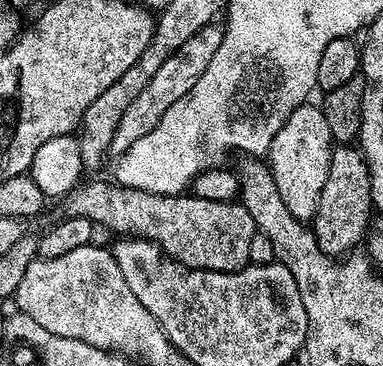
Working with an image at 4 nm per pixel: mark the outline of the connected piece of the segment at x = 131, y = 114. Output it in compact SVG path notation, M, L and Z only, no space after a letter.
M219 23L202 26L202 30L194 34L194 38L186 38L176 54L162 62L162 67L154 74L154 78L150 78L146 90L142 90L142 94L138 94L138 98L134 98L134 102L130 102L130 106L126 106L126 111L122 113L122 122L118 122L114 138L110 138L109 157L118 158L126 150L130 150L130 146L134 146L138 138L150 134L150 130L154 130L154 126L162 122L162 114L166 114L166 110L170 110L170 106L174 106L174 102L178 102L182 94L190 94L194 82L198 82L206 66L210 66L210 58L214 58L218 46L222 46L223 37L224 29Z

